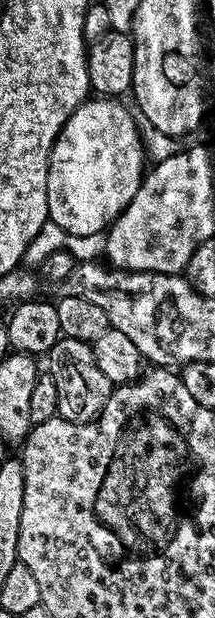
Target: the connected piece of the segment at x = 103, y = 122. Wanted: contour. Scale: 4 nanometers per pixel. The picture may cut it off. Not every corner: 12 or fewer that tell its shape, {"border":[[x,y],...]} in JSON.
{"border":[[80,103],[54,141],[49,219],[105,231],[147,173],[132,110]]}

